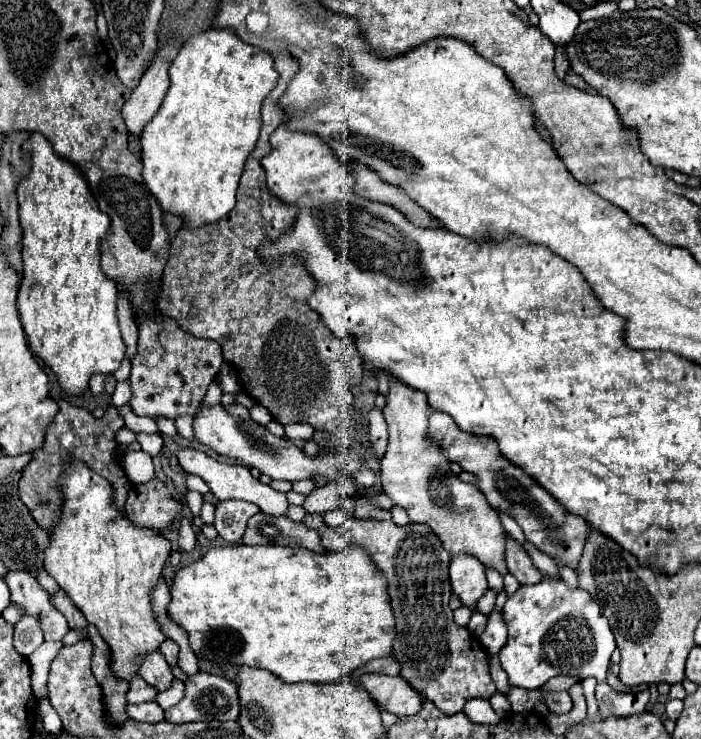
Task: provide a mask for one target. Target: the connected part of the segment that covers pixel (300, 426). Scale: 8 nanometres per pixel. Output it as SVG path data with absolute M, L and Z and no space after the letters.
M288 423L284 427L284 435L294 441L306 441L312 437L312 433L314 433L314 427L310 427L308 423Z

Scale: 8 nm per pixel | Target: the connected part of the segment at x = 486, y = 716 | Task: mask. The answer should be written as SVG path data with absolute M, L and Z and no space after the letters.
M470 699L464 705L464 715L474 723L500 723L500 715L496 715L492 705L482 699Z

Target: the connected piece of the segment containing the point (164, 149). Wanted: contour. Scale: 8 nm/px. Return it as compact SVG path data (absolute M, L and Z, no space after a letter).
M210 27L202 33L196 33L192 35L180 49L180 53L176 55L176 59L172 61L170 65L170 89L160 105L160 109L156 111L156 115L144 125L142 129L142 135L140 135L140 147L142 147L142 163L144 163L144 181L148 185L148 189L152 191L152 195L158 199L160 207L164 211L170 211L170 213L176 213L180 217L184 217L184 225L188 227L200 227L204 223L212 223L212 221L218 221L220 217L224 217L228 211L232 211L234 203L236 203L236 187L238 187L238 181L242 177L242 171L244 171L244 165L246 165L246 159L248 155L254 151L256 147L256 141L260 137L260 129L262 129L262 117L260 117L260 109L262 109L262 103L264 99L270 95L270 91L276 87L278 79L280 79L280 73L274 69L274 59L268 51L264 51L264 57L258 57L258 49L244 43L236 33L234 29L230 27L224 27L224 29L216 29L216 27Z

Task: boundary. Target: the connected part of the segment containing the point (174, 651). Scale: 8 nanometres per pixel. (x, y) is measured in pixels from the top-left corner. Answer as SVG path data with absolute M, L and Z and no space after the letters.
M166 639L162 645L160 645L160 651L162 655L166 657L166 661L170 665L176 665L176 659L178 659L178 645L172 641L172 639Z

